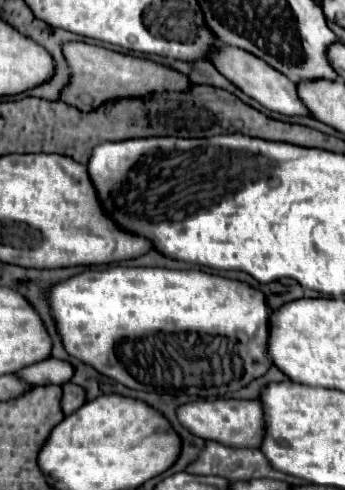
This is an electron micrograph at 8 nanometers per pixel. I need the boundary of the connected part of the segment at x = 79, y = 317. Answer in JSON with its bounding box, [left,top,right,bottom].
[50,266,272,398]

